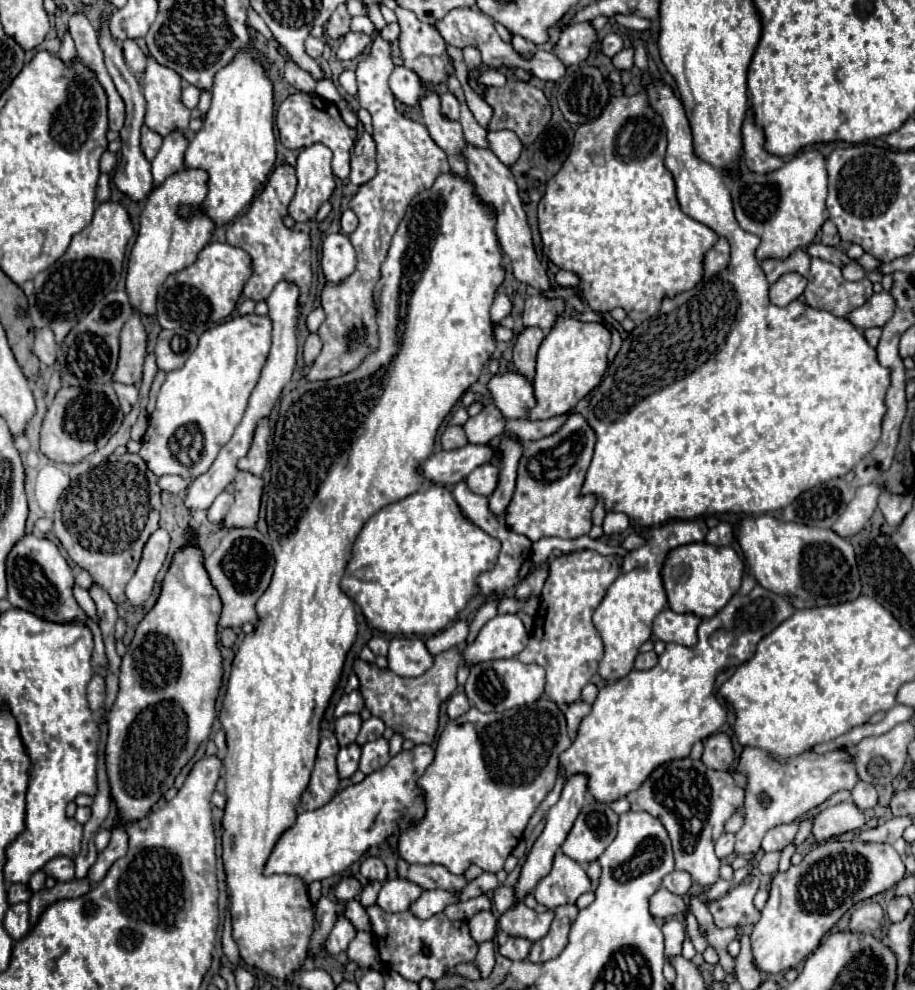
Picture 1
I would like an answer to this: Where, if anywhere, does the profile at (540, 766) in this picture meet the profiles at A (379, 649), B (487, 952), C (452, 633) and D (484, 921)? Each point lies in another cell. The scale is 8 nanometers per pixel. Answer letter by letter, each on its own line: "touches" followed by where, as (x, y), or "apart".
A: apart
B: apart
C: apart
D: apart

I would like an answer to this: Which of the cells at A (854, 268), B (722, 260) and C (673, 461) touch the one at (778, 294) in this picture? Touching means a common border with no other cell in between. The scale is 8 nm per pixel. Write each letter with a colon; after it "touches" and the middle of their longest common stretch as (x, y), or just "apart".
A: apart
B: apart
C: touches (779, 305)

